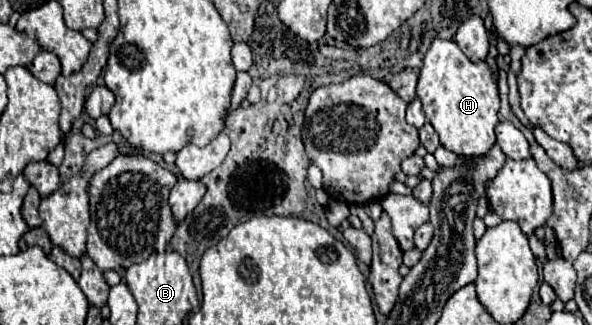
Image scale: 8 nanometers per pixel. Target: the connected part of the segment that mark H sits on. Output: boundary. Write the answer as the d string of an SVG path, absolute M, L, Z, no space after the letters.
M436 38L424 58L424 66L418 76L418 98L422 100L422 108L426 118L434 126L440 136L440 144L468 158L484 156L496 142L494 128L498 124L498 86L492 80L490 68L486 62L470 62L466 54L456 46L454 40Z

